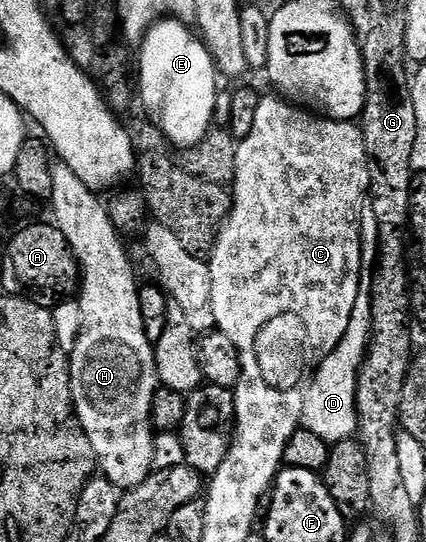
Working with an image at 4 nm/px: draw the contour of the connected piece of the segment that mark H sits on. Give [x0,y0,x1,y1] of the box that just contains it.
[49,164,160,491]

